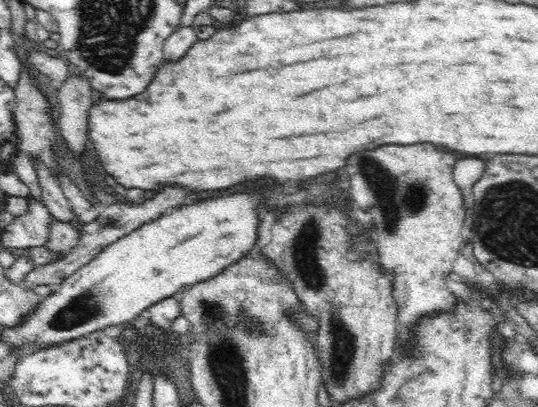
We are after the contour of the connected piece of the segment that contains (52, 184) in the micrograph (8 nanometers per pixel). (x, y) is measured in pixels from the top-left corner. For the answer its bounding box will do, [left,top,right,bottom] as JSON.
[31,157,81,231]

